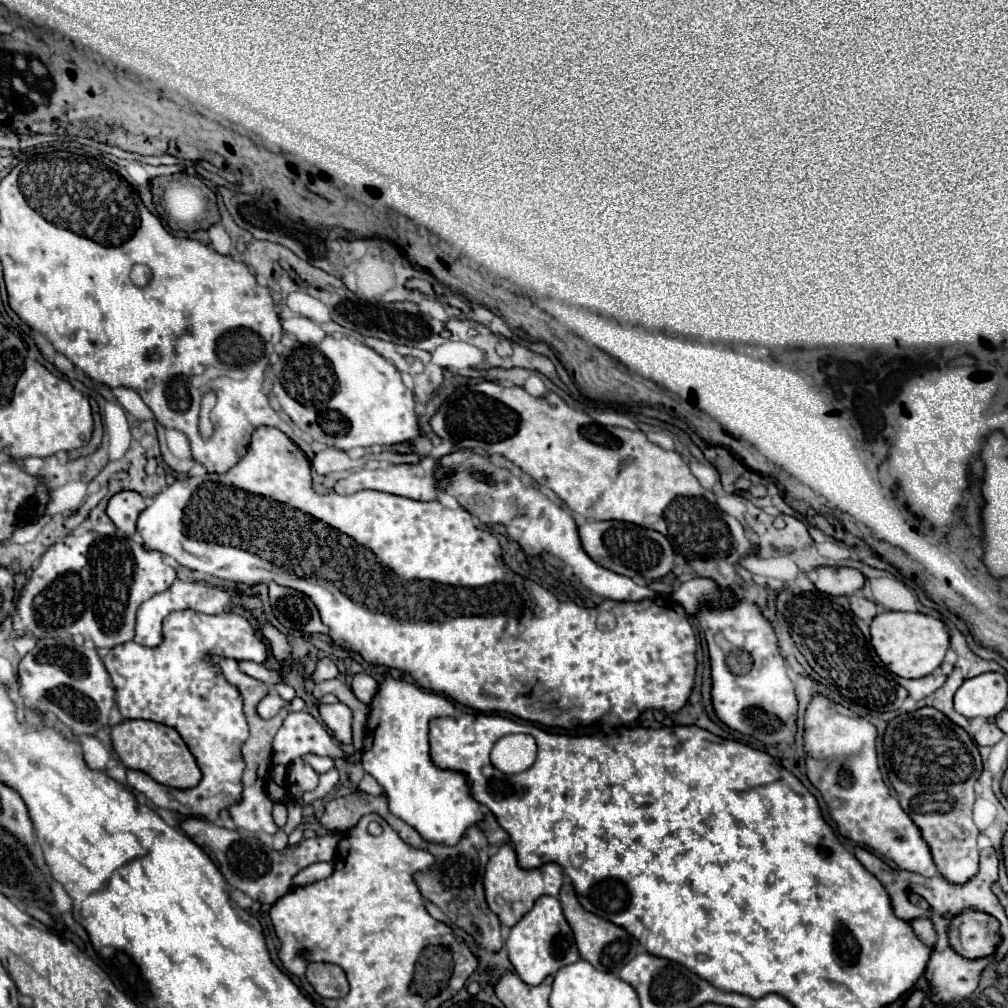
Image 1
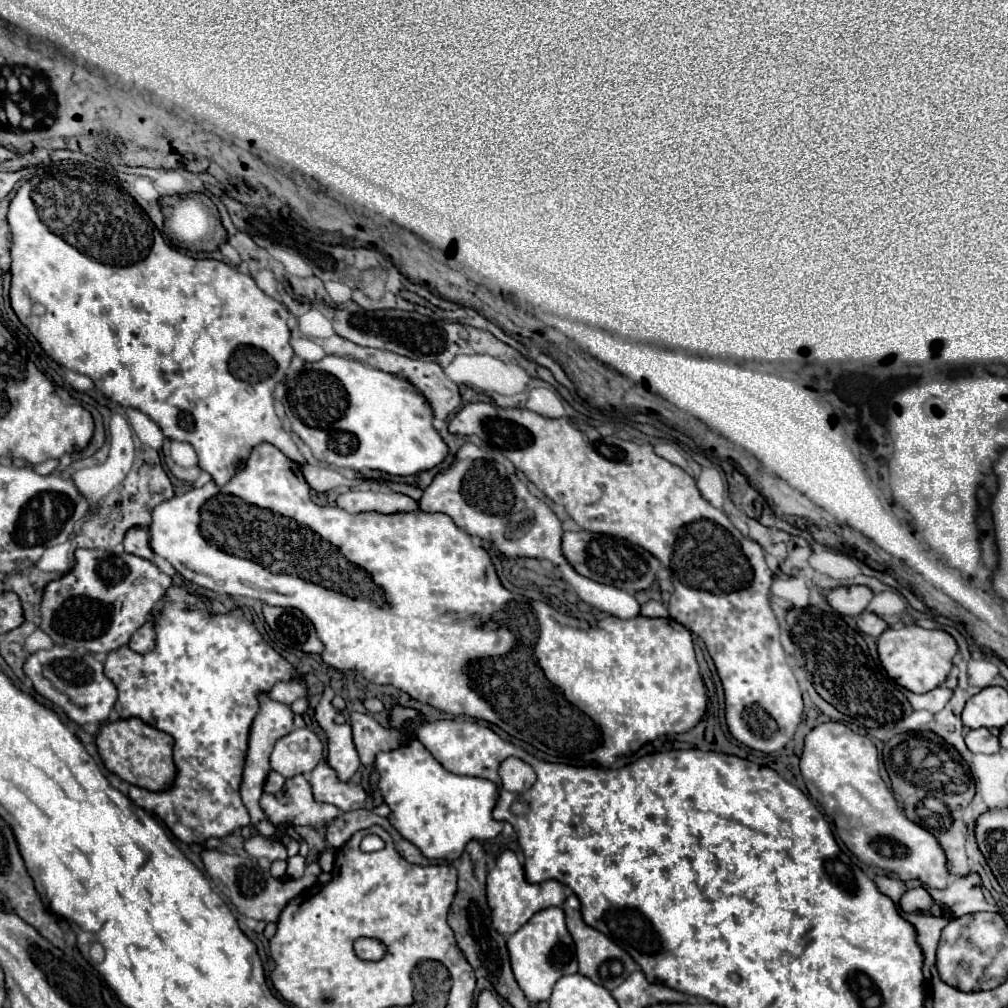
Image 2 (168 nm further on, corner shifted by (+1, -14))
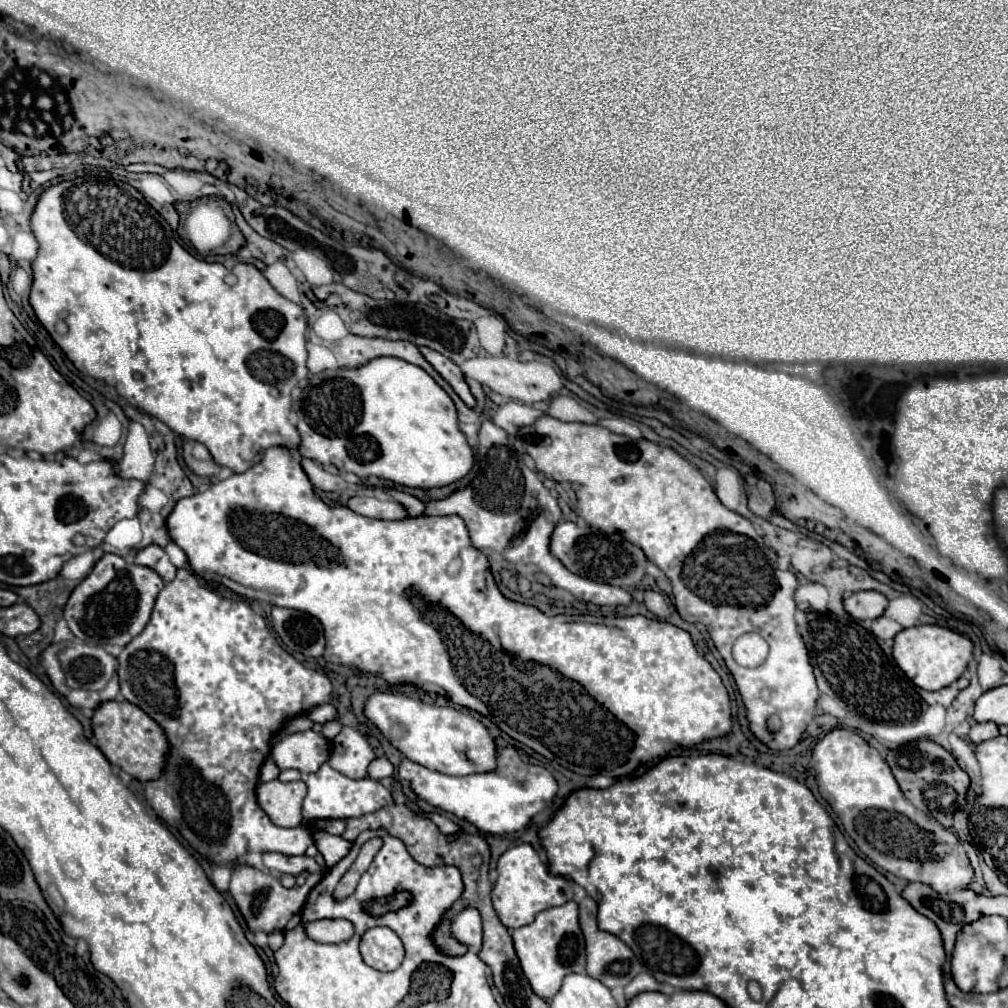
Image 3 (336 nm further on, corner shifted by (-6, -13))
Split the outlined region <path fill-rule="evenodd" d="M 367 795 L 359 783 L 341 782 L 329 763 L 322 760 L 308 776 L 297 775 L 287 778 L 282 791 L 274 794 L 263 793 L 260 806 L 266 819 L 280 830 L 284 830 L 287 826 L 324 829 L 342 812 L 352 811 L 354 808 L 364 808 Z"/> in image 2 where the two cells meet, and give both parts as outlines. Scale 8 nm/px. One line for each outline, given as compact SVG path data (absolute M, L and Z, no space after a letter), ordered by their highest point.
M326 761L319 762L307 777L316 802L338 806L342 812L364 808L368 794L363 787L352 781L341 782Z
M306 775L287 778L282 791L278 793L263 793L260 799L260 806L266 819L280 830L284 830L287 826L308 826L315 829L324 829L326 825L342 814L342 810L338 806L316 802L313 799L311 786Z

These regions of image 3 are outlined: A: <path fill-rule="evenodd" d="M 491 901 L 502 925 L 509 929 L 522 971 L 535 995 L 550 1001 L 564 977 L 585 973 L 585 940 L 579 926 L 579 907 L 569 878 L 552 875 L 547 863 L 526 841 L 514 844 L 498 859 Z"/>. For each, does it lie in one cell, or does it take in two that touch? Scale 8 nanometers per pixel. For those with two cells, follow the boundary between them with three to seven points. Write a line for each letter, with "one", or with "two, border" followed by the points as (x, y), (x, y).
A: two, border (574, 899), (559, 905), (550, 906), (542, 910), (529, 923), (510, 931)

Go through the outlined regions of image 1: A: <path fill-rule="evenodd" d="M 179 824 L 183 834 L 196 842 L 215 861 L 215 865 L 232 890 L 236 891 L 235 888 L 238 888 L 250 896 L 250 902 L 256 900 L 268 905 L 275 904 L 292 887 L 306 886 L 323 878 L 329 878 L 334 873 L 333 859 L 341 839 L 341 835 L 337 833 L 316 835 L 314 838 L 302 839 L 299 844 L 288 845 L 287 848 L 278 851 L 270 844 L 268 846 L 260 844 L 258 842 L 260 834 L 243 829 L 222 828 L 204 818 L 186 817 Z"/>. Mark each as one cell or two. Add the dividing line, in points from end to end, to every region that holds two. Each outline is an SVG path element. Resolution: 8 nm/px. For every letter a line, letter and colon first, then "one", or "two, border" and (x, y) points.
A: two, border (332, 862), (318, 861), (304, 867), (291, 880), (293, 886)

